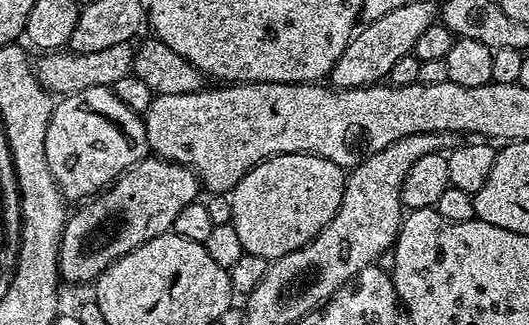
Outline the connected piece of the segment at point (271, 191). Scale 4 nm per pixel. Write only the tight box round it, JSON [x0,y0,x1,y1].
[230,153,346,261]

